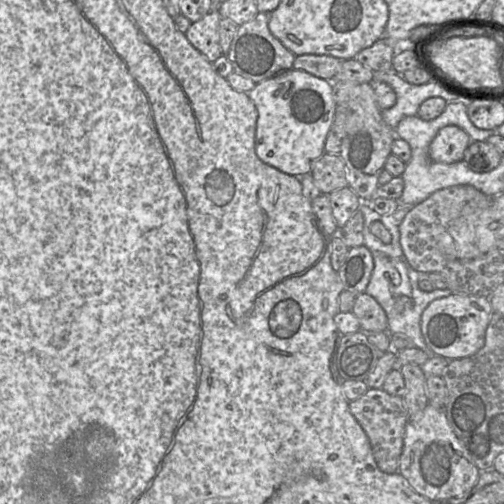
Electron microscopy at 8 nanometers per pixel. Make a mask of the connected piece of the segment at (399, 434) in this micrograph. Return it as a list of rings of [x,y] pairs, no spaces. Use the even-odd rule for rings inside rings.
[[[369,388],[361,397],[349,402],[349,409],[366,433],[379,469],[388,474],[399,472],[405,430],[409,421],[403,397],[390,395],[383,388]]]

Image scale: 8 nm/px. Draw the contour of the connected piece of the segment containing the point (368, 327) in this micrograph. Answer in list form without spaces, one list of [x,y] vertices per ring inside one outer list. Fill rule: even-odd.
[[[367,293],[356,296],[352,312],[358,318],[360,330],[364,332],[386,332],[388,318],[383,307]]]

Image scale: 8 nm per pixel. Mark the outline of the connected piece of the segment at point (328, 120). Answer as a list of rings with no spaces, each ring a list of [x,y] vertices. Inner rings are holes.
[[[291,68],[256,83],[247,94],[258,112],[255,134],[258,158],[288,175],[298,178],[310,175],[315,161],[325,153],[325,140],[334,120],[333,82]]]

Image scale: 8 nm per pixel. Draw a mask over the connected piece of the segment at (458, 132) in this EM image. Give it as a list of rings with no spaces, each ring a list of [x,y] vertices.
[[[445,126],[439,130],[429,146],[430,158],[434,162],[445,164],[461,161],[471,142],[470,136],[460,127]]]

